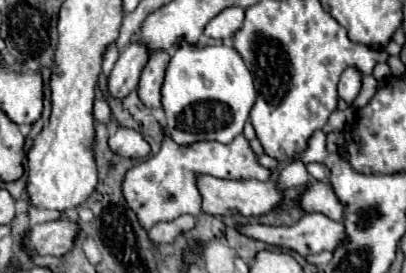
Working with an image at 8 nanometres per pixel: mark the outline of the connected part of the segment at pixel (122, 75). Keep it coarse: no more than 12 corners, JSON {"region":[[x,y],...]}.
{"region":[[139,40],[119,54],[107,92],[125,98],[135,90],[151,52]]}

